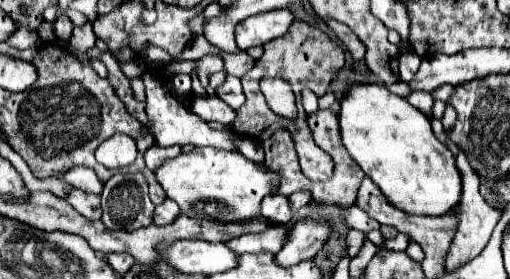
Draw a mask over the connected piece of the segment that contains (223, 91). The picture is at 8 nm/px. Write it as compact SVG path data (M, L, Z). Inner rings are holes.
M226 76L224 84L216 88L216 96L218 96L220 100L224 100L230 108L238 108L238 106L242 106L242 102L246 100L244 94L242 94L240 78L236 78L236 76Z

